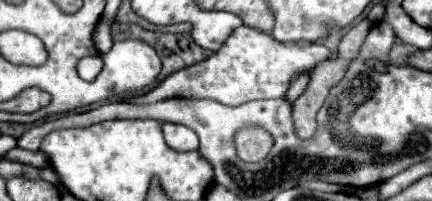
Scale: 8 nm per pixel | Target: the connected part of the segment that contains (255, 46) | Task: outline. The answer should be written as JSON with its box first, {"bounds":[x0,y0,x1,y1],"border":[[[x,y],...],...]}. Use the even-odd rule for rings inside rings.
{"bounds":[128,26,332,106],"border":[[[240,26],[240,30],[236,30],[232,38],[228,38],[228,42],[218,52],[214,52],[208,60],[202,60],[200,64],[182,68],[180,72],[170,74],[148,94],[130,98],[128,102],[152,104],[158,100],[168,100],[168,98],[198,98],[198,100],[208,98],[226,106],[240,106],[250,100],[282,98],[296,76],[310,72],[316,64],[328,58],[332,58],[332,52],[322,44],[288,46],[288,44],[272,40],[270,34],[252,30],[248,26]]]}

